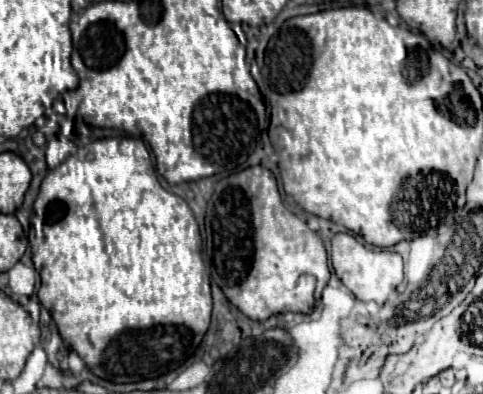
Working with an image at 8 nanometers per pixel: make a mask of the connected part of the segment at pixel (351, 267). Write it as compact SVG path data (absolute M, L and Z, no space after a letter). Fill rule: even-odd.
M336 234L332 238L330 258L336 276L352 290L352 294L362 302L376 302L384 304L388 296L396 290L396 286L402 282L402 258L396 252L380 250L380 248L367 244L362 237L350 236L350 234Z

